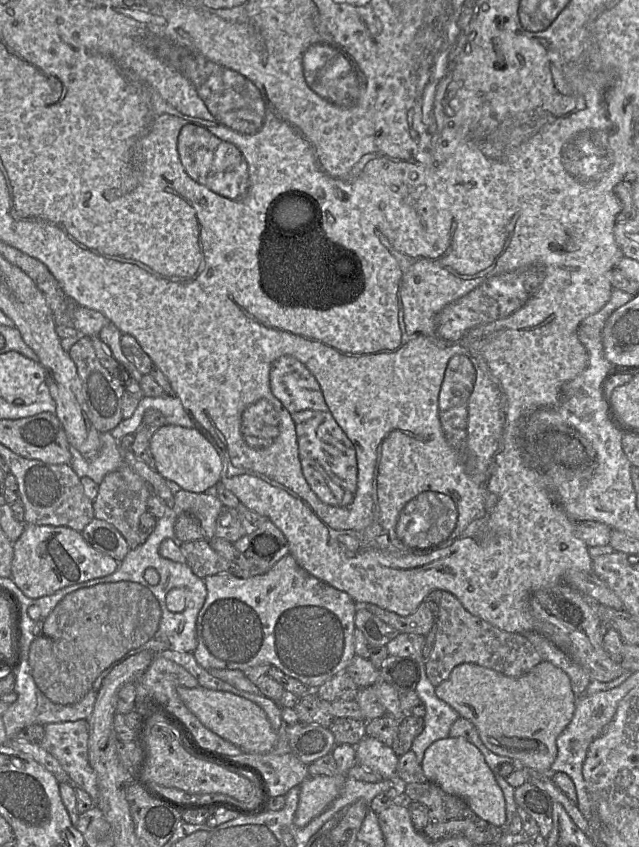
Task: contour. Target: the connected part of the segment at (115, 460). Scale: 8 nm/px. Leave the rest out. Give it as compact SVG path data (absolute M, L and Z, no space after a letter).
M110 432L100 433L100 450L94 460L85 459L72 445L69 446L71 453L71 465L79 478L88 477L99 485L104 477L118 470L125 464L119 447L119 441L112 437Z

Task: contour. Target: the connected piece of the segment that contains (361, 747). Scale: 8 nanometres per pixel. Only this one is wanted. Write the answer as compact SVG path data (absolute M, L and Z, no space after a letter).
M365 736L353 746L356 751L356 764L378 772L383 779L393 779L396 776L399 757L391 747L370 736Z

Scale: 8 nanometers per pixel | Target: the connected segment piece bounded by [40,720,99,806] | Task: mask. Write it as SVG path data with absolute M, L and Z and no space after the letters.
M87 720L51 723L44 726L40 745L59 761L70 783L86 791L96 806L99 787L97 775L89 762L88 739Z

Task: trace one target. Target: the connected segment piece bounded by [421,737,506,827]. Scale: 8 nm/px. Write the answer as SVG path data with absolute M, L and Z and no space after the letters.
M447 737L433 742L425 751L421 763L428 782L438 785L449 795L463 799L483 820L502 827L506 821L506 803L495 774L481 751L463 737Z

